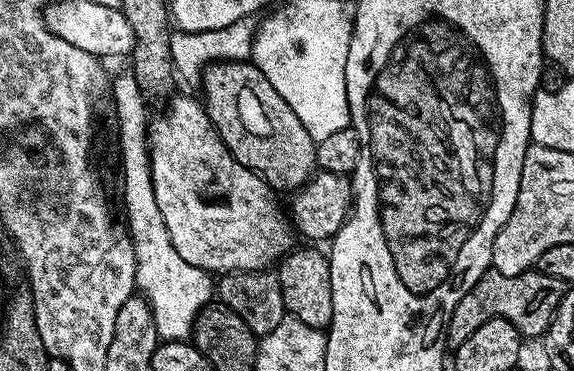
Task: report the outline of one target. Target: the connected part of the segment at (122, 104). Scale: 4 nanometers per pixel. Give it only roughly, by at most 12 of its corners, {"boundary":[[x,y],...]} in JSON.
{"boundary":[[109,89],[135,283],[163,341],[192,336],[213,277],[177,255],[153,195],[148,102]]}

